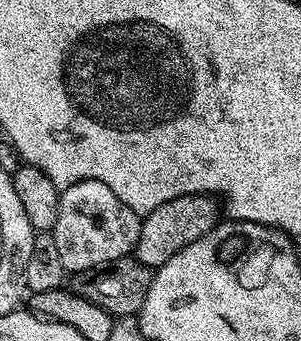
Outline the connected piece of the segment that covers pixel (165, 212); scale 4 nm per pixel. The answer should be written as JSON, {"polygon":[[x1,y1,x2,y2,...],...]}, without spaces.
{"polygon":[[177,194,160,202,158,208,143,215,134,257,149,268,166,264,174,252,182,252,186,244,194,244,198,236,206,236,221,221,222,210,216,207,216,202,215,197,206,194]]}

